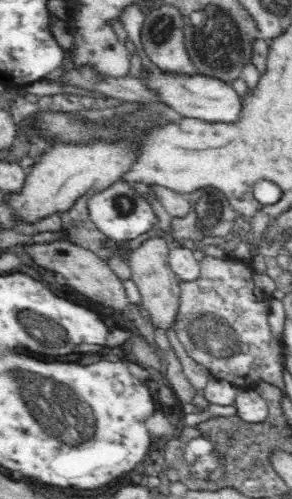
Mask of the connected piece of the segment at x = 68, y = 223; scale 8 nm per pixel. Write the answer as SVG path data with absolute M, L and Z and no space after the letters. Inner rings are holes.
M85 194L79 198L79 204L73 206L73 212L61 211L59 213L63 225L62 230L71 235L69 241L77 246L95 252L104 261L110 254L120 254L127 261L129 252L115 252L113 249L108 249L103 246L103 240L107 242L110 240L103 238L102 233L93 224L86 208L86 202L87 195Z

